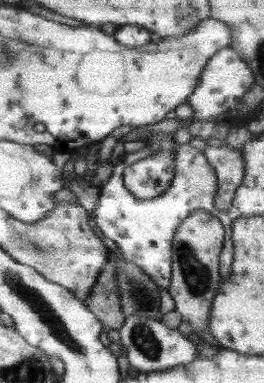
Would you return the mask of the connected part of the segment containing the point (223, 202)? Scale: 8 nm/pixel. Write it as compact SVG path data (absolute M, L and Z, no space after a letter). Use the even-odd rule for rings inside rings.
M206 145L204 156L213 168L217 194L213 201L216 208L228 210L235 198L236 190L242 183L245 173L245 160L240 149L224 146Z

